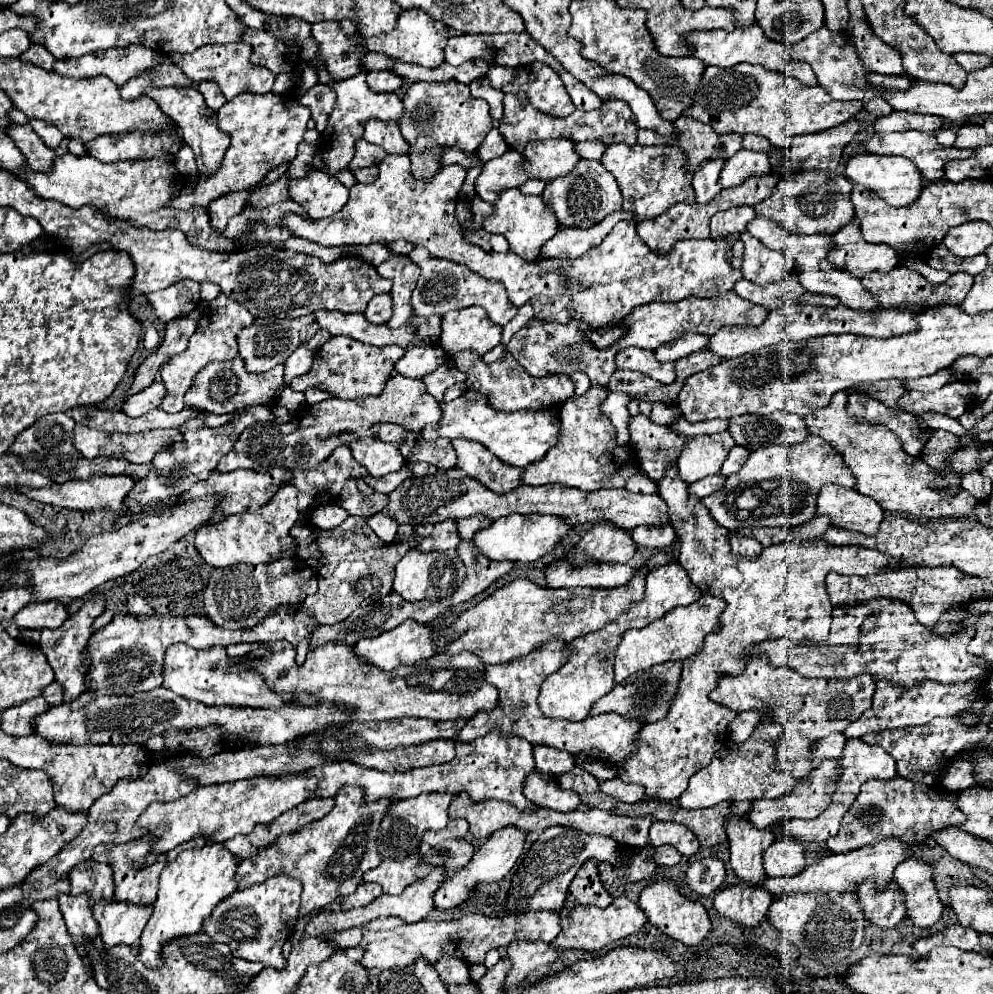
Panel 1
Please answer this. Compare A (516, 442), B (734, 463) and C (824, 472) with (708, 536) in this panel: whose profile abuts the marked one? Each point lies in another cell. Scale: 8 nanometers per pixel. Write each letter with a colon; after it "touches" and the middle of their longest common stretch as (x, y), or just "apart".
A: apart
B: apart
C: touches (712, 517)

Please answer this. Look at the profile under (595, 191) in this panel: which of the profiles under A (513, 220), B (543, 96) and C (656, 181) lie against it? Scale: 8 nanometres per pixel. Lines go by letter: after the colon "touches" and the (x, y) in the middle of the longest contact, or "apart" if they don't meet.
A: touches (551, 209)
B: apart
C: touches (615, 179)

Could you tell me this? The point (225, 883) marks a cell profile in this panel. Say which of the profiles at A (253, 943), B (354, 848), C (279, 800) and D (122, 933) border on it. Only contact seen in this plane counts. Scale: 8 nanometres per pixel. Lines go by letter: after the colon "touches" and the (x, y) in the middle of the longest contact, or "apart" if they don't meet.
A: touches (215, 906)
B: touches (235, 875)
C: touches (215, 840)
D: touches (145, 926)

